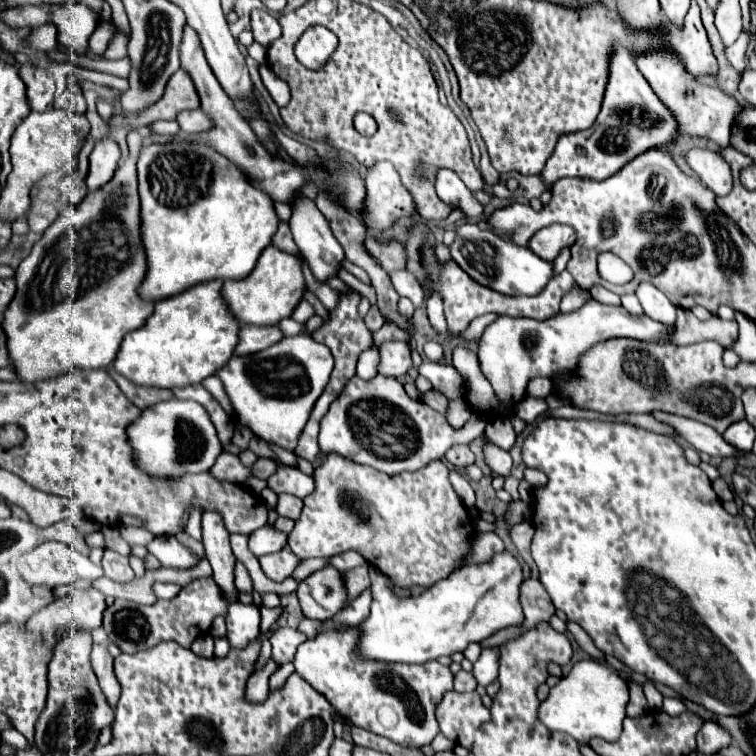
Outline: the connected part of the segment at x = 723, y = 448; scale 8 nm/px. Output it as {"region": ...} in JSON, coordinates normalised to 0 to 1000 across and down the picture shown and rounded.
{"region":[[[868,544],[865,549],[868,549],[868,554],[894,565],[894,570],[910,586],[915,586],[926,599],[952,602],[952,604],[981,604],[984,602],[981,597],[971,594],[955,578],[955,573],[950,573],[947,567],[939,567],[939,562],[934,562],[934,560],[923,560],[923,557],[915,557],[915,554],[907,554],[907,552],[897,552],[897,549],[886,549],[886,546],[876,546],[876,544]]]}

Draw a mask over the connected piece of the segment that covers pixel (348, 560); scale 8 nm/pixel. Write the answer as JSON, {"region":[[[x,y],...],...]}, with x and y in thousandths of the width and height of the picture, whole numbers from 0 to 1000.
{"region":[[[467,728],[437,738],[434,745],[442,747],[442,750],[444,750],[444,753],[452,758],[467,753],[468,750],[474,750],[474,747],[485,747],[483,739],[475,731]]]}

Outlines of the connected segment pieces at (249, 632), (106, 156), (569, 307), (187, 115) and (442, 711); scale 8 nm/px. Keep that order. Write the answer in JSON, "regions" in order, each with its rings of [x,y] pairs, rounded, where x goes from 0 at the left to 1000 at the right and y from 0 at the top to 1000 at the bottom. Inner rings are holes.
{"regions":[[[[307,798],[299,811],[299,845],[304,856],[320,858],[325,851],[339,848],[344,843],[344,808],[339,800]]],[[[135,184],[127,189],[124,200],[119,202],[119,224],[114,231],[114,250],[116,255],[124,255],[140,245],[153,226],[153,216],[159,210],[159,197],[151,187]]],[[[759,382],[759,388],[749,388],[741,399],[741,411],[743,414],[754,414],[754,411],[762,411],[767,409],[772,401],[778,398],[778,390],[775,388],[765,388]]],[[[265,144],[241,147],[241,149],[235,149],[233,160],[238,165],[238,173],[243,173],[243,176],[265,176],[265,173],[278,171],[278,165],[280,165],[278,157]]],[[[590,914],[579,938],[577,951],[582,959],[582,967],[611,988],[624,988],[627,967],[648,951],[648,938],[640,935],[638,922],[624,917],[606,917],[606,914]]]]}

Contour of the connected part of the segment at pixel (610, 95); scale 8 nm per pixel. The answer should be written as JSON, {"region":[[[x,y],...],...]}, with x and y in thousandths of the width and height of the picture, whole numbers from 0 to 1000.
{"region":[[[812,54],[804,86],[804,112],[791,157],[778,173],[765,173],[741,181],[730,208],[725,210],[717,226],[717,234],[728,245],[743,234],[775,234],[788,239],[804,237],[841,205],[889,187],[892,176],[894,160],[889,149],[865,126],[857,107],[841,91],[833,70],[817,54]]]}

